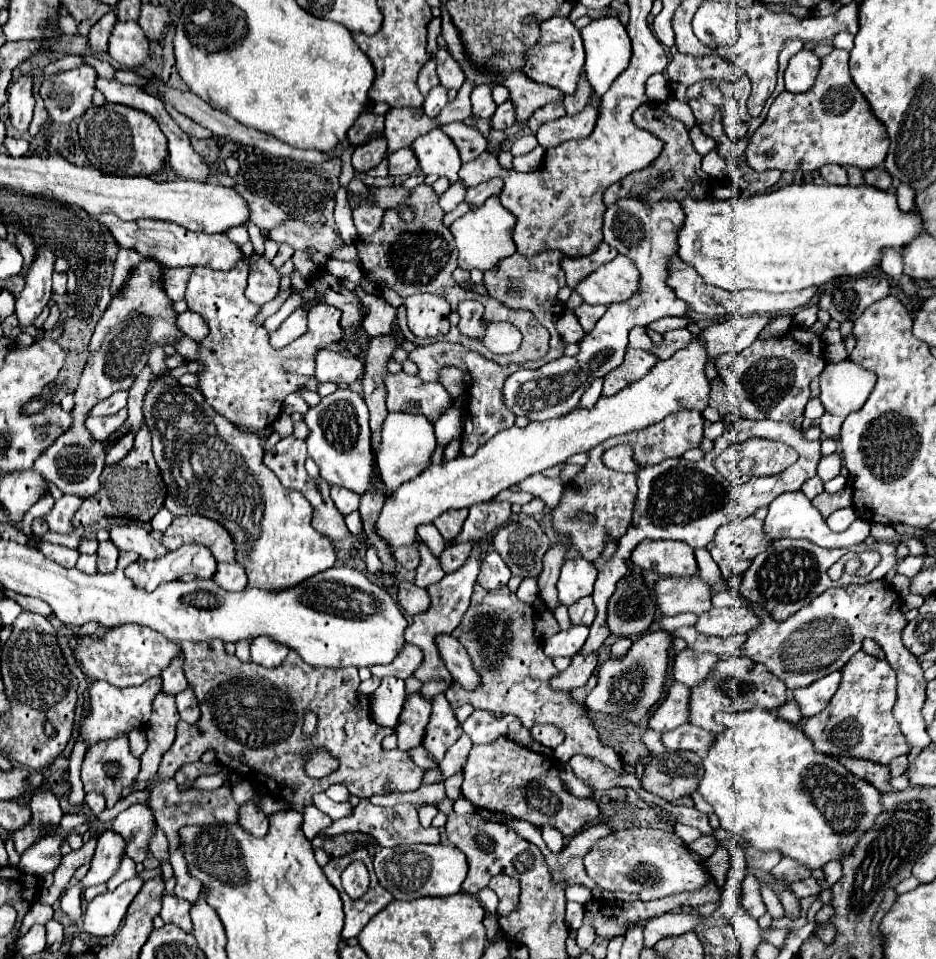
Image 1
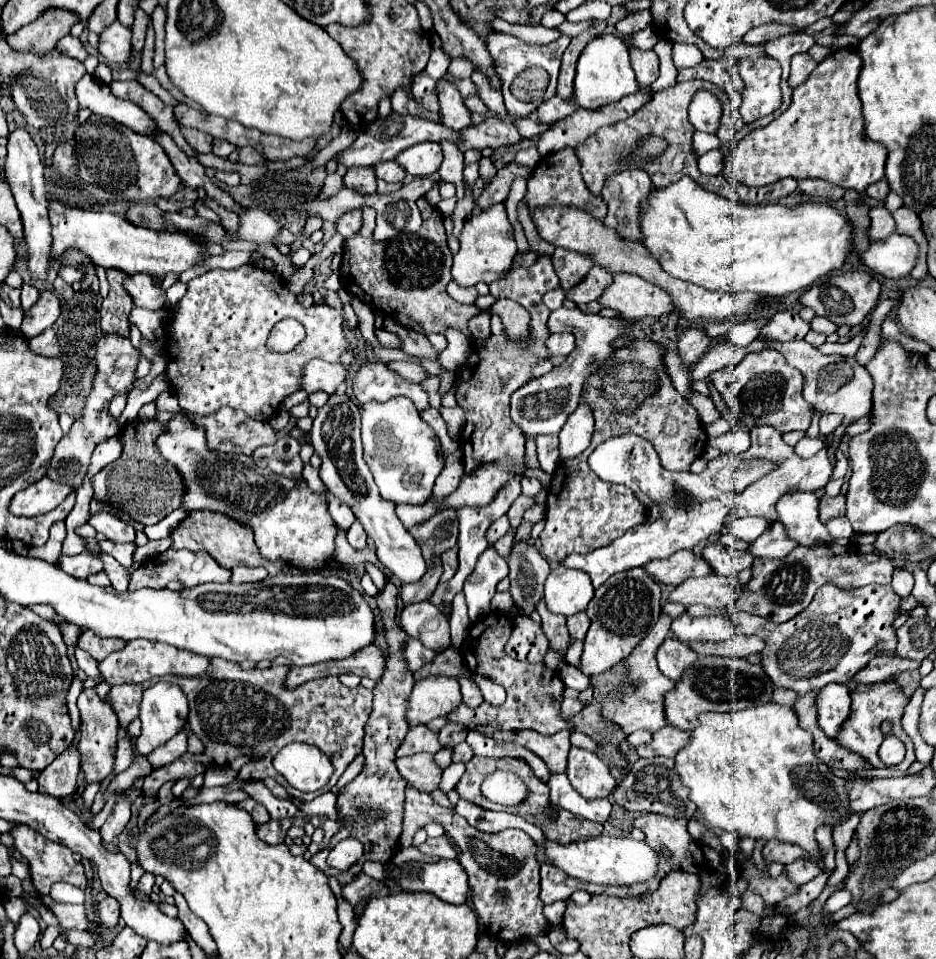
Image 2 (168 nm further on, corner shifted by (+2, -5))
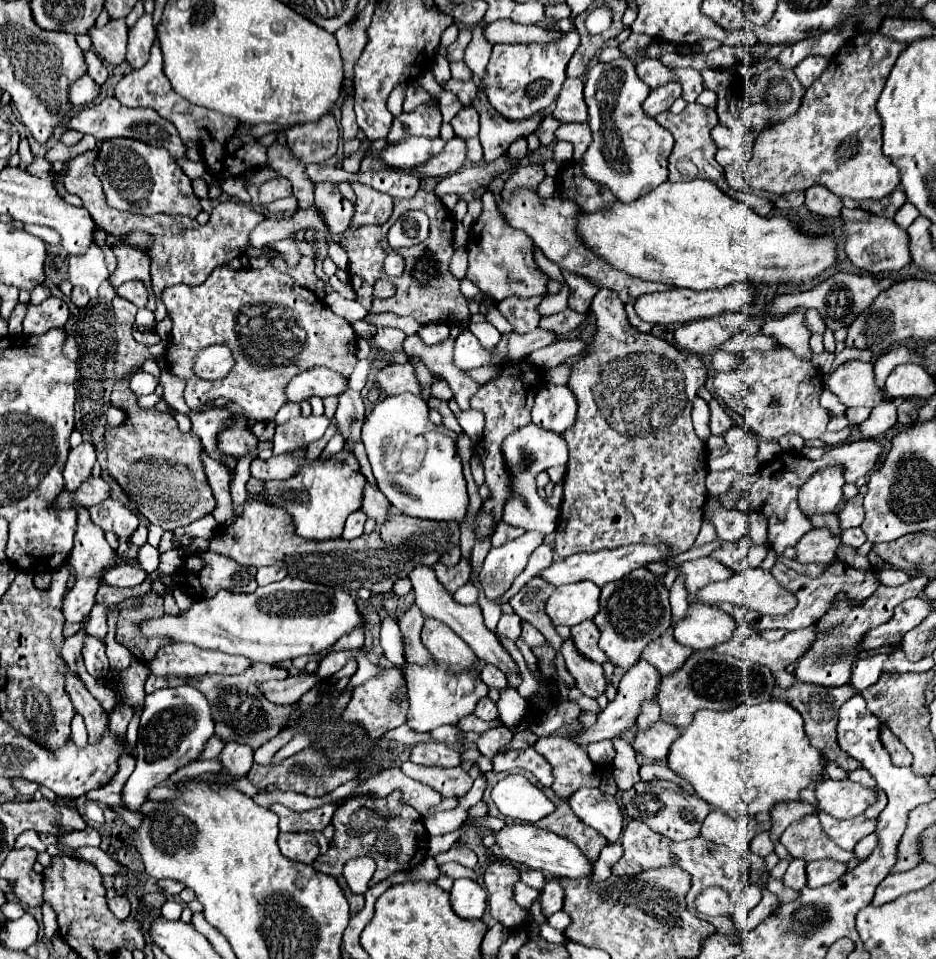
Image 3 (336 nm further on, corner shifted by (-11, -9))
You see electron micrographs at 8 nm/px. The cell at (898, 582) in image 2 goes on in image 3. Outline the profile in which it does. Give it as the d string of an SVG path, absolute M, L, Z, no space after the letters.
M882 567L880 569L880 583L882 585L904 585L910 579L910 575L906 571L900 571L900 569L894 569L894 567Z

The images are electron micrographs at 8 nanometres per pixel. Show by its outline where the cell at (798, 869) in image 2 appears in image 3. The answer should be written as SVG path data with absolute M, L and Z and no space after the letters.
M812 861L806 865L808 873L808 887L822 887L834 883L846 873L846 865L838 861Z

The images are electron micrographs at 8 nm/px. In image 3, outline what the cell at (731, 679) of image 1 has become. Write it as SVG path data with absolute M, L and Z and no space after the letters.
M706 649L696 651L672 677L664 677L660 683L658 705L662 709L662 721L686 729L692 723L694 713L700 709L730 711L742 703L764 703L774 699L774 687L776 679L770 669Z

